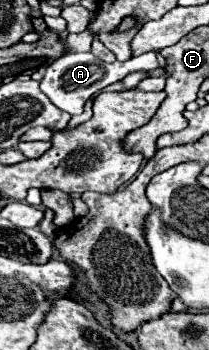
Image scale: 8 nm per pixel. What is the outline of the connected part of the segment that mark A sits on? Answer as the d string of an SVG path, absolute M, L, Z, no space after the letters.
M150 51L150 53L142 53L140 57L132 57L124 63L114 61L114 63L102 63L100 59L96 59L92 53L66 53L62 57L58 57L52 65L48 65L44 79L40 81L40 91L44 95L48 95L48 99L52 99L52 103L56 107L60 107L62 111L70 113L70 115L80 115L84 111L84 103L98 91L102 91L104 87L124 79L128 73L132 71L150 71L158 67L156 55L160 51Z

